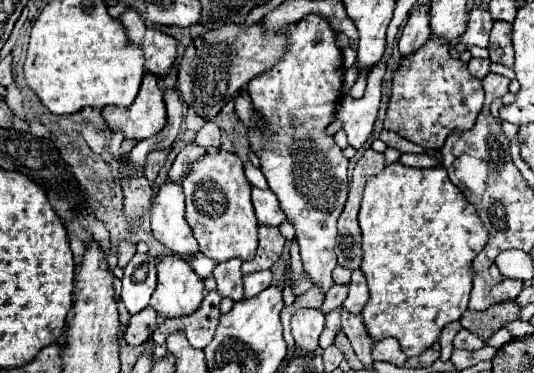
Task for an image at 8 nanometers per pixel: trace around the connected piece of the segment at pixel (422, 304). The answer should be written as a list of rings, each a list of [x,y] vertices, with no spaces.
[[[399,161],[387,165],[377,177],[367,181],[359,211],[359,227],[363,233],[361,271],[369,287],[369,301],[361,311],[365,329],[373,341],[395,337],[401,343],[401,351],[415,357],[429,349],[439,339],[441,329],[461,319],[467,309],[471,295],[469,265],[479,249],[485,247],[487,229],[481,225],[473,205],[469,205],[449,181],[443,167],[415,169]]]

